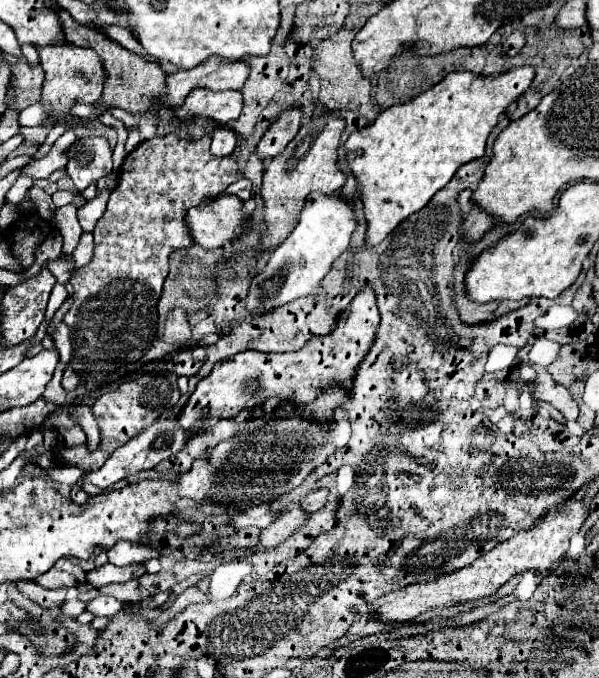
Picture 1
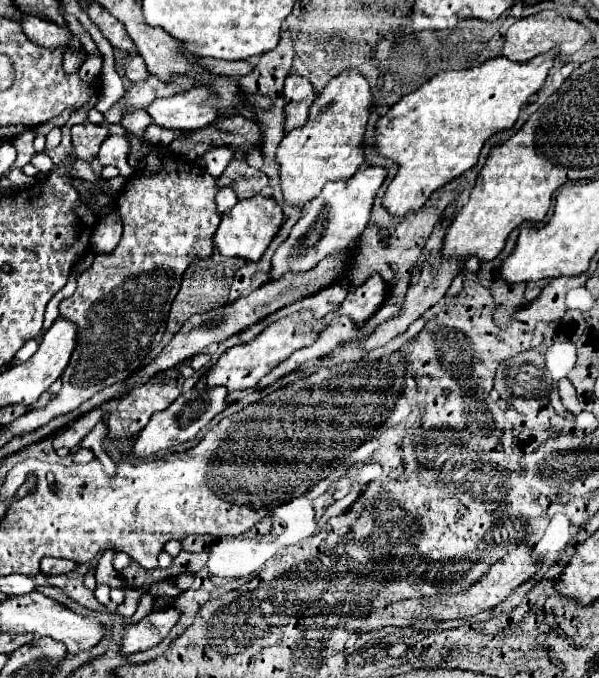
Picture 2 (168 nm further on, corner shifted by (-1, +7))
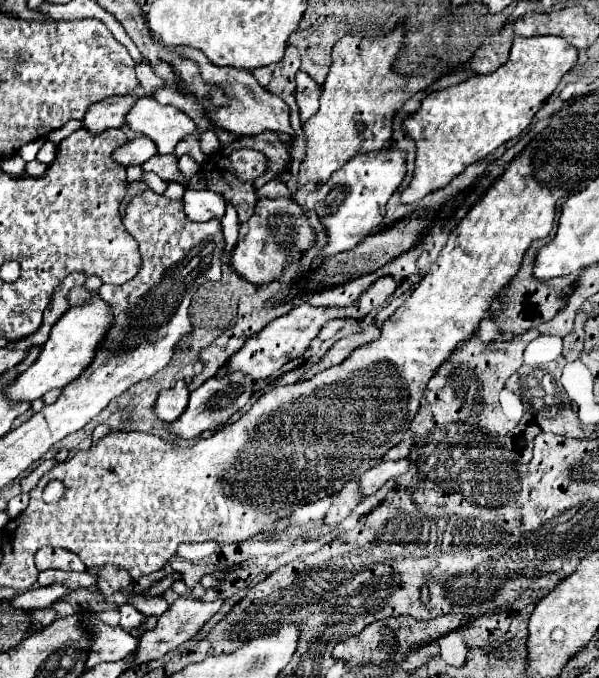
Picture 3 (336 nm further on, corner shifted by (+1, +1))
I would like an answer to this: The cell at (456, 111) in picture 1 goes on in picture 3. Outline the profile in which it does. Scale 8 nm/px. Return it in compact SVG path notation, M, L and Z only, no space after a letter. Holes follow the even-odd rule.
M516 37L508 63L494 73L472 75L458 85L428 93L420 111L404 121L404 129L416 141L416 169L412 183L402 191L402 201L414 203L424 195L442 189L468 165L518 137L556 91L560 79L574 69L576 61L578 49L564 41L564 37Z

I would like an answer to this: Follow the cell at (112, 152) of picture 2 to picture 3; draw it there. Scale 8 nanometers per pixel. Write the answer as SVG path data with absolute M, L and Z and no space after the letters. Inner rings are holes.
M140 137L140 139L128 141L124 147L120 147L114 153L114 159L120 165L126 165L128 167L128 165L142 165L142 163L146 163L154 155L158 155L156 145L148 137Z

